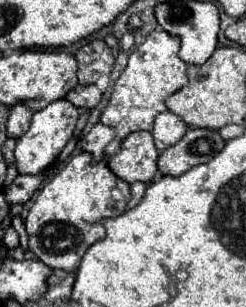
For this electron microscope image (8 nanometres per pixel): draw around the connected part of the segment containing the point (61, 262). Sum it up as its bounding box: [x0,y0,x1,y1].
[24,153,128,273]

